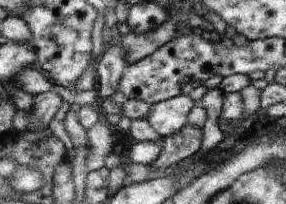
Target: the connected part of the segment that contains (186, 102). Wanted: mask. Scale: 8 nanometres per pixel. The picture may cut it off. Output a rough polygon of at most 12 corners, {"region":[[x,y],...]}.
{"region":[[182,94],[152,105],[147,122],[166,138],[198,102]]}

